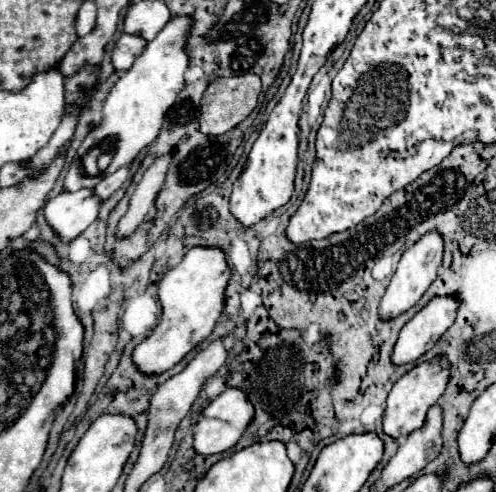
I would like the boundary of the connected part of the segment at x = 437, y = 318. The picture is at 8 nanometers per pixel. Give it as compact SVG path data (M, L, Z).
M455 294L431 298L403 328L393 350L395 364L407 364L423 356L455 322L461 300Z

